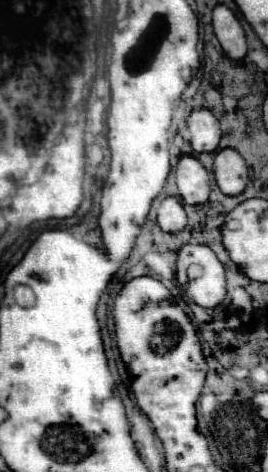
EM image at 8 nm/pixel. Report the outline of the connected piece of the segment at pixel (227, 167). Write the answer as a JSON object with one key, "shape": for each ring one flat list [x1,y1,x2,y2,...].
{"shape":[[225,148,217,152,213,172,215,172,217,186,227,196,237,196,247,188,249,182,247,164,233,148]]}

